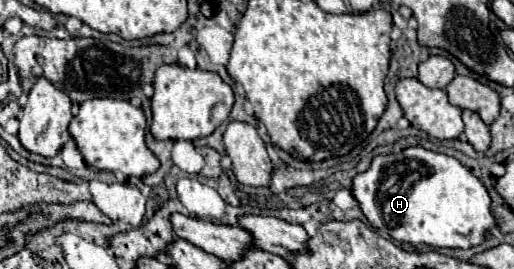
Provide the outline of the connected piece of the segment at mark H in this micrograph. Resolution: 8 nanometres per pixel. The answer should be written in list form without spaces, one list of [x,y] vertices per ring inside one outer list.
[[[420,146],[406,148],[400,154],[376,156],[372,166],[354,178],[352,192],[360,202],[364,216],[376,230],[388,234],[392,240],[408,242],[414,246],[426,244],[432,248],[472,248],[482,244],[486,236],[498,228],[496,216],[490,208],[490,194],[486,186],[472,174],[472,170],[452,156],[430,152]]]

